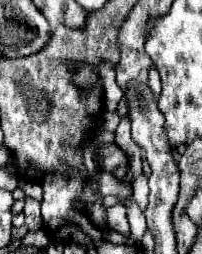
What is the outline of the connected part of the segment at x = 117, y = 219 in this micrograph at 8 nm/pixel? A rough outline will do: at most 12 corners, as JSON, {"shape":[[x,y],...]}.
{"shape":[[113,205],[105,211],[109,229],[129,237],[125,207]]}

